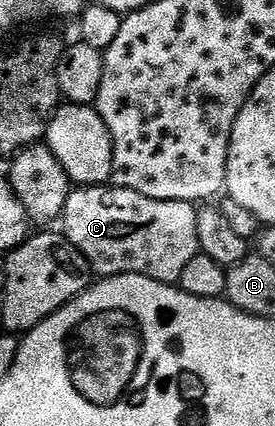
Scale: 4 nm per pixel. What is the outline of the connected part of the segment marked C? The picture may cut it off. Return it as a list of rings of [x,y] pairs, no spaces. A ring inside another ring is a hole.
[[[85,185],[73,188],[66,199],[62,218],[63,236],[88,260],[97,278],[141,273],[155,281],[179,282],[186,263],[200,252],[198,243],[198,209],[190,201],[159,201],[146,199],[136,191],[118,189],[115,185]]]

